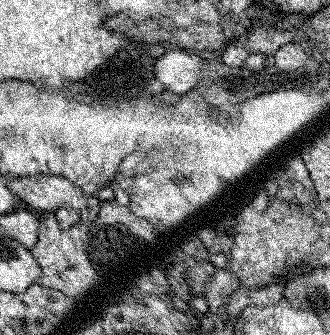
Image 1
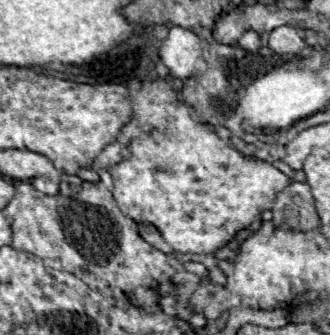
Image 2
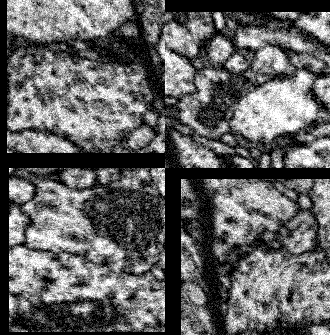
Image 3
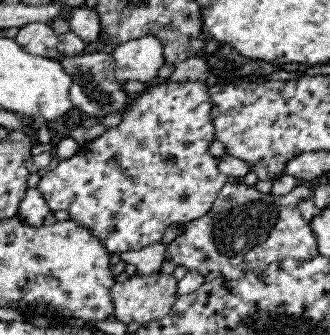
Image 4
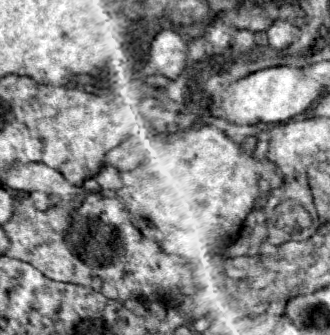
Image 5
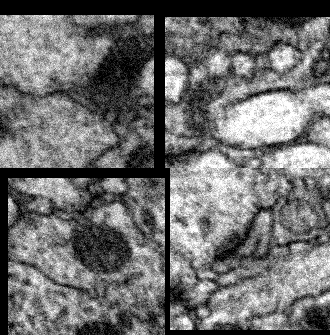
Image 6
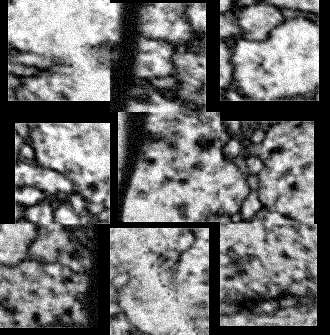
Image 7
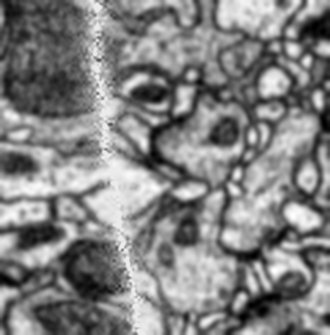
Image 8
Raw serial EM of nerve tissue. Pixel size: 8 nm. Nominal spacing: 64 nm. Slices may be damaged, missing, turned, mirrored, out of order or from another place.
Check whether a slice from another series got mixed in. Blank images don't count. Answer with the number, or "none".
8

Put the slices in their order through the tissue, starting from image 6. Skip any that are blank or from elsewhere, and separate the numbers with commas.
6, 5, 1, 2, 3, 4, 7

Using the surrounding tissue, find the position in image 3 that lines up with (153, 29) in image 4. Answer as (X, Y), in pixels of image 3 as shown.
(165, 44)

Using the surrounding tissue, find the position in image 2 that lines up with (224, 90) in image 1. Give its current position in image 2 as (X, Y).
(220, 76)

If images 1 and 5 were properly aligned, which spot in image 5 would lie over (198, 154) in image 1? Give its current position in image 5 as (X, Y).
(165, 146)

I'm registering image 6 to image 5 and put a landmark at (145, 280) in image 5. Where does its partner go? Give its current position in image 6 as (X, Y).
(149, 284)

